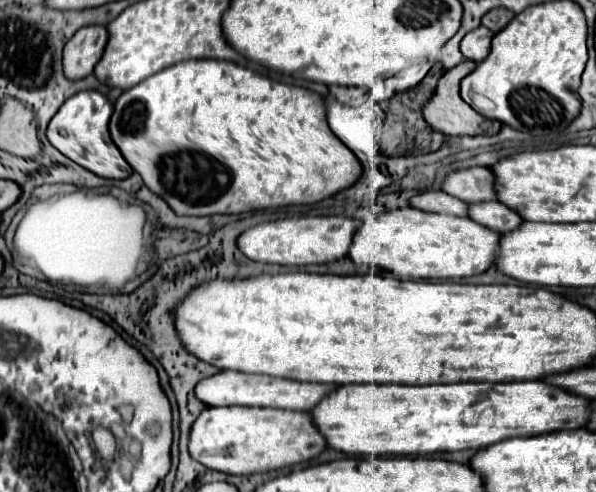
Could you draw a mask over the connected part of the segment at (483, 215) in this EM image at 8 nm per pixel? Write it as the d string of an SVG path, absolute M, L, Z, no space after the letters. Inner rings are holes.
M481 202L481 204L471 204L469 206L469 218L477 220L479 224L495 230L495 232L511 232L523 224L523 218L507 208L501 202Z

